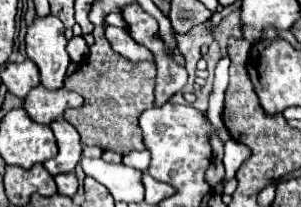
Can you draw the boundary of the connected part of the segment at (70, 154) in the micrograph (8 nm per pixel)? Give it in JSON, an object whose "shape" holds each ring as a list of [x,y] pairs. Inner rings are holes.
{"shape":[[[53,121],[49,127],[55,133],[55,139],[57,139],[57,145],[59,145],[59,153],[57,153],[57,157],[53,157],[53,159],[49,159],[45,163],[45,169],[51,175],[73,171],[75,165],[79,163],[81,151],[83,151],[79,133],[67,121]]]}

